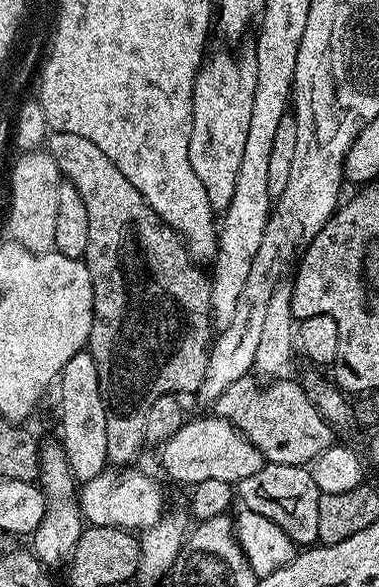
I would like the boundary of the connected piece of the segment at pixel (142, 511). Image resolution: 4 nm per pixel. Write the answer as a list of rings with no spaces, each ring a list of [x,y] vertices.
[[[107,469],[81,486],[79,509],[91,526],[143,531],[159,522],[165,510],[164,495],[154,480],[134,470]]]

